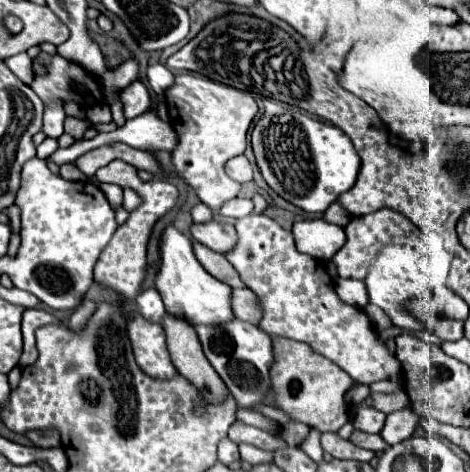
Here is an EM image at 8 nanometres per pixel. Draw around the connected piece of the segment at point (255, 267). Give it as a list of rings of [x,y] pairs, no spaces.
[[[257,213],[237,219],[235,231],[239,237],[237,245],[225,257],[237,269],[245,287],[257,295],[263,311],[259,327],[265,333],[307,343],[315,353],[347,371],[355,383],[369,385],[401,371],[401,363],[377,337],[367,313],[359,307],[345,305],[337,297],[325,263],[299,253],[291,231],[285,231],[267,215]]]

